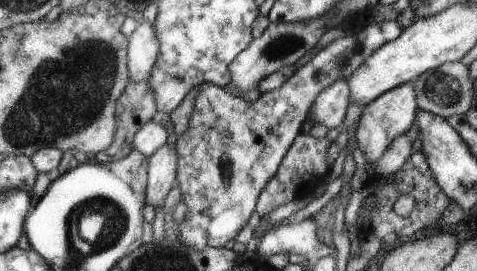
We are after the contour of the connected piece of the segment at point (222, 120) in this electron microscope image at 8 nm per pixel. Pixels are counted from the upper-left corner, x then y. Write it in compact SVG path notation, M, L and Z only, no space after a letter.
M395 19L363 24L357 27L355 34L333 40L318 50L280 88L274 92L260 94L253 102L246 102L239 96L230 95L223 88L217 88L212 84L200 84L194 88L197 96L194 99L190 119L175 143L177 151L175 184L180 188L181 201L186 205L186 213L184 220L179 224L176 223L177 237L174 238L182 242L182 245L195 250L222 248L226 241L230 241L252 215L257 197L265 187L266 181L277 171L278 164L294 137L305 129L304 119L316 96L325 87L334 83L334 80L346 81L373 50L394 39L402 30Z

